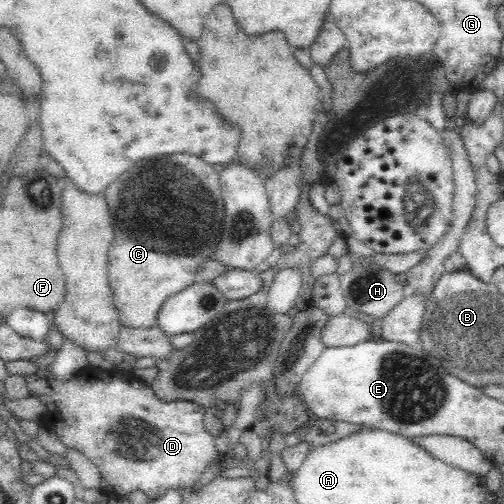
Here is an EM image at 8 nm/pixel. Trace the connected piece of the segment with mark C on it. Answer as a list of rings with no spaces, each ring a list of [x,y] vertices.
[[[176,154],[142,160],[126,174],[128,178],[120,176],[112,182],[105,196],[114,219],[115,234],[115,240],[108,250],[108,282],[122,326],[150,328],[157,326],[157,314],[164,301],[197,282],[198,266],[202,260],[212,259],[214,250],[218,248],[216,230],[220,230],[218,226],[225,216],[224,200],[220,196],[220,169],[196,156]]]

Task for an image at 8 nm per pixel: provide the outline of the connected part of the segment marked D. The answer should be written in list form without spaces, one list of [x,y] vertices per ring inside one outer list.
[[[52,349],[50,352],[47,352],[46,356],[42,358],[34,358],[30,362],[34,363],[38,369],[35,374],[25,376],[27,387],[29,390],[29,395],[38,398],[46,406],[46,411],[43,414],[42,419],[38,422],[43,429],[44,434],[56,436],[57,439],[67,448],[73,448],[78,452],[81,452],[93,462],[100,471],[101,474],[101,486],[106,488],[109,492],[114,492],[120,496],[127,497],[130,492],[136,490],[142,490],[149,500],[154,500],[159,496],[162,496],[168,489],[176,488],[183,490],[186,486],[192,487],[194,483],[200,480],[200,475],[204,472],[204,469],[213,459],[223,460],[222,454],[217,452],[215,448],[215,438],[206,429],[204,428],[203,419],[205,418],[206,408],[196,404],[195,402],[190,402],[187,400],[178,400],[174,402],[162,402],[155,397],[152,387],[146,384],[140,384],[137,378],[133,375],[123,372],[114,372],[113,374],[106,374],[104,369],[102,370],[92,370],[92,368],[85,368],[82,372],[79,372],[74,378],[68,379],[67,381],[62,381],[54,376],[51,376],[49,368],[47,365],[52,364],[57,356],[56,351]]]

